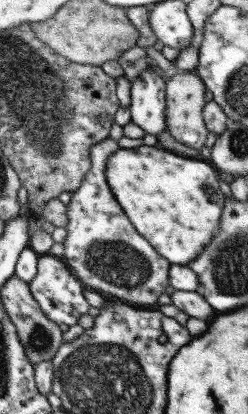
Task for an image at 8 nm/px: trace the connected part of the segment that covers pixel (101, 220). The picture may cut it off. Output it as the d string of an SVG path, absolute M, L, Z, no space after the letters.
M104 138L94 144L89 151L91 168L80 180L79 186L71 193L70 200L65 205L67 224L65 239L62 242L61 259L70 271L86 288L98 292L105 292L119 301L139 308L150 308L155 304L159 294L168 285L168 268L170 262L165 260L145 240L129 222L118 202L113 198L105 180L105 164L107 157L118 147L117 141Z

